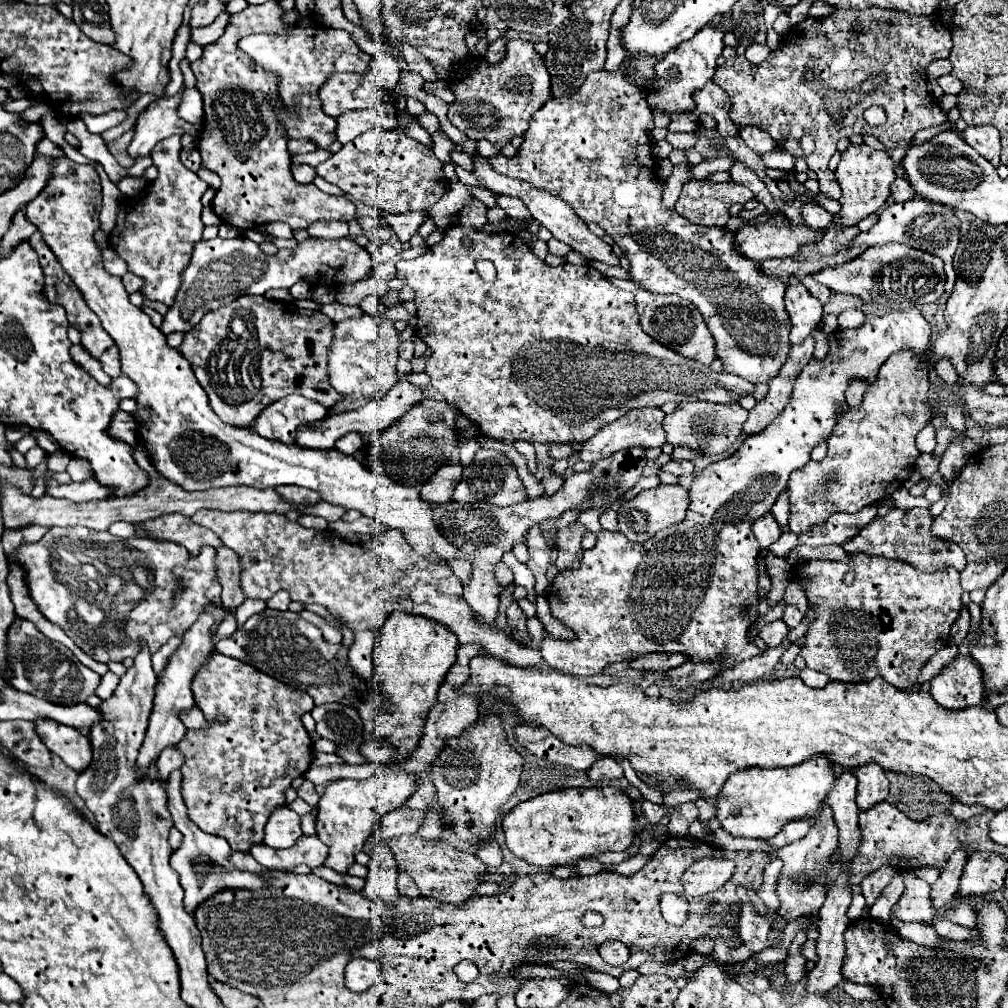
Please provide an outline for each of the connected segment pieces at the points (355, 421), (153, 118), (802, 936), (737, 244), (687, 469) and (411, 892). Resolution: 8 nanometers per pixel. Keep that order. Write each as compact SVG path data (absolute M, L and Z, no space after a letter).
M400 380L394 384L394 388L380 400L370 400L366 402L364 406L356 408L356 410L348 410L348 412L340 412L340 414L332 414L332 416L326 416L324 420L320 422L314 422L314 424L308 424L308 426L302 426L298 430L298 440L296 444L304 446L304 448L316 448L316 450L330 450L334 448L336 440L342 438L344 434L348 432L360 432L360 434L372 434L372 432L384 432L386 428L390 428L394 422L398 422L410 408L422 404L426 400L426 394L406 382L406 380Z
M182 92L174 96L164 96L152 102L138 118L136 128L134 128L134 140L128 146L128 154L132 158L148 156L152 148L172 136L172 134L190 134L198 138L202 134L202 126L188 124L178 116L178 106L182 102Z
M804 928L800 934L796 934L794 942L788 948L788 958L784 962L784 968L786 968L786 976L788 976L790 984L798 984L806 976L806 968L804 968L806 966L806 958L800 954L800 948L806 942L806 932L808 930L810 928Z
M784 214L774 216L768 224L742 226L734 234L734 248L742 252L742 256L750 256L750 260L766 260L766 258L786 258L794 256L800 250L800 244L814 240L818 234L808 226L788 224Z
M684 460L684 462L668 462L662 466L664 472L672 472L674 476L686 476L686 474L692 474L694 472L694 464Z
M398 872L398 891L402 896L408 896L408 898L418 898L420 896L420 891L416 884L404 872Z

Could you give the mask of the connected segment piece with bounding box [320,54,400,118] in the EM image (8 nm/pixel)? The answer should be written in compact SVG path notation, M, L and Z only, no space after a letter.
M384 54L378 56L376 60L370 62L370 70L366 74L334 74L330 76L330 80L326 80L326 84L322 84L320 88L320 100L322 100L322 110L328 116L342 116L348 110L366 110L366 108L374 108L380 102L386 102L388 96L392 94L392 88L396 86L400 78L400 70L398 70L398 62L392 58L392 54Z

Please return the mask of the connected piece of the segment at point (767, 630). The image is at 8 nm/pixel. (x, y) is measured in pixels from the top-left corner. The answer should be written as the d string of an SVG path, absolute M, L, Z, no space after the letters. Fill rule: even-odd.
M782 620L770 622L770 624L766 624L760 630L760 638L766 642L766 646L778 646L778 644L782 644L782 640L786 638L786 634L788 634L788 626Z

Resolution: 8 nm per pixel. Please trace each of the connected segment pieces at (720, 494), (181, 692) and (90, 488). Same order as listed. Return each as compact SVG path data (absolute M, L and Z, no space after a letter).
M910 308L910 310L896 310L896 312L888 312L884 316L876 316L876 314L866 314L866 320L862 326L858 328L850 328L850 330L836 330L828 336L828 344L830 344L830 350L826 354L826 360L810 360L806 364L806 368L800 372L800 376L796 378L794 382L794 390L790 394L790 402L786 404L786 408L772 420L772 424L768 428L764 428L762 432L754 434L754 436L748 436L742 446L728 458L724 460L718 460L718 462L712 462L706 470L702 470L692 488L690 488L690 506L688 506L688 516L686 520L682 520L682 524L676 524L676 526L670 526L662 532L658 532L658 538L654 540L648 540L646 544L634 544L630 542L626 536L622 536L622 532L606 532L602 530L596 538L596 546L590 548L590 550L584 550L584 556L582 556L582 564L578 570L564 570L560 572L554 582L548 586L546 590L546 600L550 602L550 610L552 614L566 622L574 632L576 632L576 638L574 640L554 640L550 634L546 634L546 638L540 642L540 654L544 658L544 662L562 672L562 674L572 674L572 676L592 676L592 674L598 674L602 672L604 666L612 664L612 662L622 662L622 660L634 660L638 656L644 656L648 652L680 652L684 656L688 656L690 662L718 662L722 668L734 668L736 664L748 660L748 658L754 658L754 656L760 656L762 650L752 642L750 638L750 630L754 626L754 622L758 620L758 552L760 552L760 546L758 546L758 540L756 536L752 534L750 526L762 518L766 512L770 512L772 504L776 502L776 498L780 496L780 492L786 488L788 484L788 478L794 470L802 468L804 464L810 462L810 452L816 444L820 444L822 440L826 440L832 432L832 428L836 426L836 418L838 414L846 408L846 400L844 400L844 392L848 388L848 380L864 380L864 382L874 382L876 376L878 376L878 370L880 366L894 354L894 352L900 352L900 350L912 350L914 354L922 354L926 352L926 348L930 346L930 334L932 334L932 324L920 314L918 308Z
M208 606L206 612L200 614L198 622L184 634L180 648L172 654L170 662L166 664L166 668L162 672L162 678L156 684L154 710L150 714L150 724L148 724L148 730L146 730L146 740L144 740L144 744L140 748L140 756L138 756L138 768L140 770L146 770L150 766L150 762L154 762L166 746L178 744L186 736L186 726L180 722L178 714L182 710L188 710L188 708L194 706L194 696L192 696L190 684L192 684L196 672L208 662L208 656L210 656L210 650L212 650L212 640L214 640L214 634L210 632L210 628L212 628L214 622L222 622L228 616L232 616L230 610L218 608L218 606Z
M88 478L84 482L70 482L70 484L58 484L56 480L48 480L48 494L54 498L66 498L72 502L82 500L102 500L110 496L110 488L98 484L98 480Z

